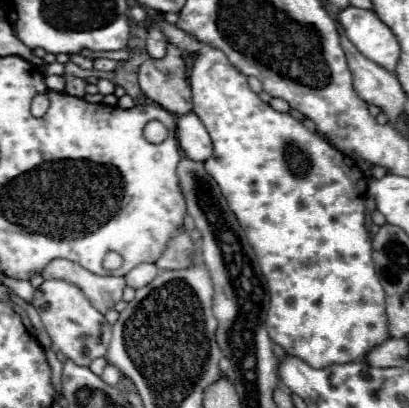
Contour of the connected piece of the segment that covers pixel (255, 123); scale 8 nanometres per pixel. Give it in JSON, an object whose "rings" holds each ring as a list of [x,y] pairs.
{"rings":[[[160,17],[158,23],[160,31],[166,35],[166,39],[174,45],[178,45],[182,51],[190,53],[196,51],[196,59],[194,59],[194,69],[190,73],[190,85],[192,85],[192,101],[194,101],[194,113],[202,119],[204,127],[208,129],[212,141],[214,141],[214,155],[204,163],[206,171],[216,179],[216,183],[220,185],[224,197],[228,199],[230,209],[236,213],[238,223],[248,229],[248,241],[262,265],[262,273],[266,277],[266,289],[268,289],[268,335],[274,343],[278,343],[288,355],[300,357],[302,361],[306,361],[308,365],[322,369],[322,367],[330,367],[334,363],[352,363],[352,361],[360,361],[366,357],[366,351],[370,351],[370,347],[378,347],[378,343],[384,343],[390,335],[388,335],[388,319],[386,319],[386,303],[384,303],[384,287],[376,275],[374,269],[374,261],[372,261],[372,237],[366,229],[366,215],[364,215],[364,199],[366,199],[366,183],[364,183],[364,173],[356,163],[344,155],[342,151],[338,151],[336,147],[332,147],[324,137],[320,137],[318,133],[312,133],[310,129],[304,127],[302,121],[294,119],[290,113],[278,113],[274,111],[268,103],[264,103],[256,93],[250,91],[246,77],[226,59],[226,55],[214,47],[208,47],[204,43],[200,43],[198,39],[194,39],[192,35],[184,33],[182,29],[178,29],[176,25],[166,23]]]}

